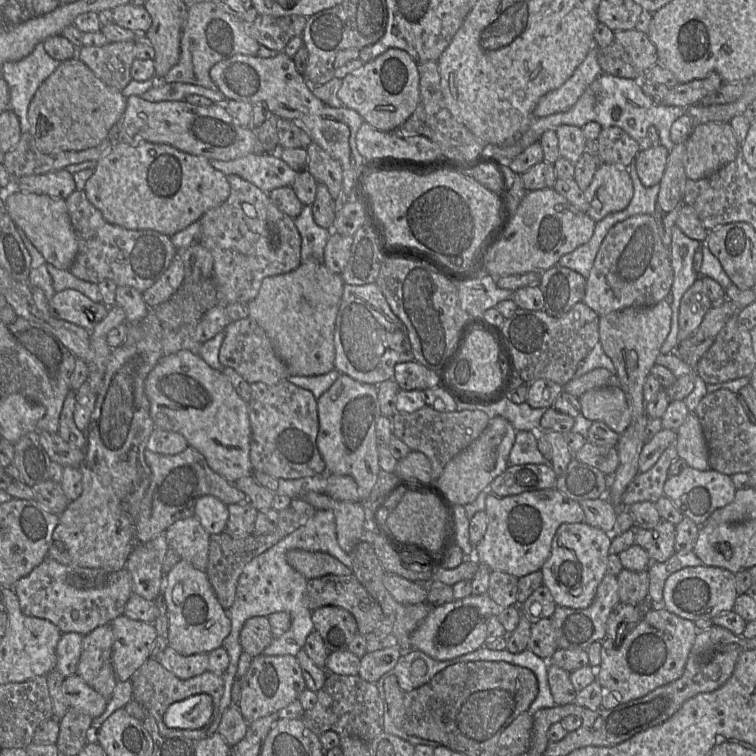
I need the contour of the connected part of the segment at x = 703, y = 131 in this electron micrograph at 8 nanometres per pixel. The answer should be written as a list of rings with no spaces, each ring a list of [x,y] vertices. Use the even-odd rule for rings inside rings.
[[[729,123],[695,126],[685,144],[685,173],[689,180],[708,177],[740,156],[741,146]]]

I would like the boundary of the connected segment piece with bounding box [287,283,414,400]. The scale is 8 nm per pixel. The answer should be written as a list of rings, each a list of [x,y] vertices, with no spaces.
[[[344,283],[343,295],[335,322],[335,361],[331,372],[319,376],[290,376],[287,381],[310,391],[318,400],[337,380],[340,374],[356,381],[378,385],[393,380],[394,367],[413,361],[407,330],[391,310],[376,283],[350,285]]]

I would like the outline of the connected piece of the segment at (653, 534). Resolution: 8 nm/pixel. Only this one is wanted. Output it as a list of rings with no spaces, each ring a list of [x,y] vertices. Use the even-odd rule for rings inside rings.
[[[662,520],[653,528],[634,527],[634,542],[642,547],[652,561],[665,562],[675,552],[676,525]]]

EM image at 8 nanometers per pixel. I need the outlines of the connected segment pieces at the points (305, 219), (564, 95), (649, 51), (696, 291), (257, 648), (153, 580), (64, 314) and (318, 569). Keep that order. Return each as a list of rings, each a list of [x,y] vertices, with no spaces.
[[[304,205],[294,224],[301,236],[301,263],[316,260],[324,263],[324,249],[332,230],[318,226],[312,214],[311,206]]]
[[[593,47],[585,60],[561,87],[540,98],[533,110],[533,117],[541,118],[568,111],[602,73],[597,59],[597,47]]]
[[[634,28],[617,31],[614,37],[614,41],[624,47],[633,65],[642,75],[657,64],[657,49],[647,33]]]
[[[700,276],[684,293],[678,317],[678,344],[690,338],[699,328],[705,314],[712,307],[707,288]]]
[[[252,617],[245,621],[240,631],[240,644],[244,652],[256,657],[273,641],[268,617]]]
[[[164,534],[137,544],[125,568],[132,578],[132,592],[150,601],[158,601],[164,590],[162,566],[169,546]]]
[[[66,289],[48,301],[51,315],[92,332],[108,314],[109,307],[93,302],[83,293]]]
[[[292,549],[286,553],[288,564],[310,580],[325,575],[351,575],[351,569],[338,559],[324,552]]]

